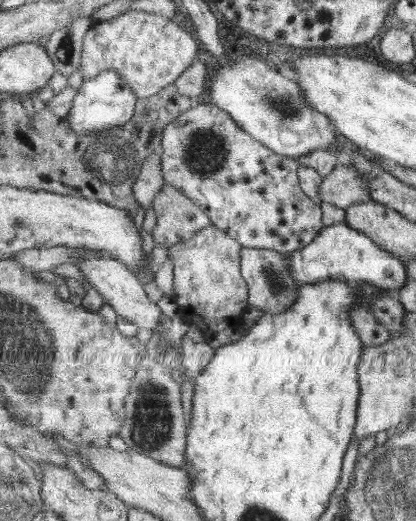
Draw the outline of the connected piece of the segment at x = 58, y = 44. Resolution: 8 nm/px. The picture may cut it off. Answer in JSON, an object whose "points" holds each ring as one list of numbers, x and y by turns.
{"points":[[81,17,45,38,46,51,62,75,71,75,82,66,83,40,94,23,92,17]]}

